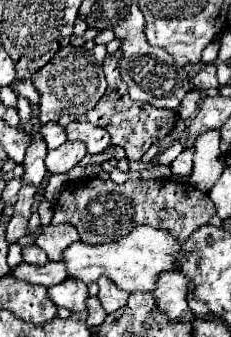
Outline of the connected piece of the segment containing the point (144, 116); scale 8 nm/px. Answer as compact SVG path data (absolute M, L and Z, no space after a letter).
M120 52L106 56L106 60L102 64L106 80L108 80L108 90L100 98L100 104L96 104L94 110L90 110L84 115L64 115L59 119L58 124L65 128L73 121L92 122L92 124L104 128L110 134L112 144L122 146L130 160L138 160L150 148L152 142L160 142L162 138L166 138L172 132L172 128L176 124L176 112L158 110L158 108L152 108L148 104L136 104L134 100L130 100L126 84L122 82L120 72L118 72L118 58L120 58Z

